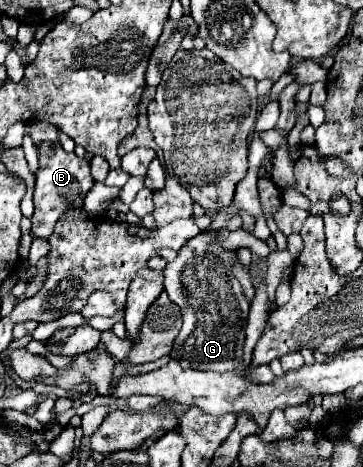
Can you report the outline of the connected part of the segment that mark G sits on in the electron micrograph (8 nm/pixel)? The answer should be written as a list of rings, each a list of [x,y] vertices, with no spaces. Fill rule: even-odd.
[[[202,231],[186,247],[178,251],[178,257],[164,269],[164,289],[170,299],[180,307],[184,325],[174,341],[172,359],[186,369],[198,371],[234,371],[234,355],[240,355],[240,347],[246,341],[246,319],[250,301],[244,297],[238,279],[232,275],[232,255],[214,243],[218,237],[228,237],[228,231],[212,233]]]

